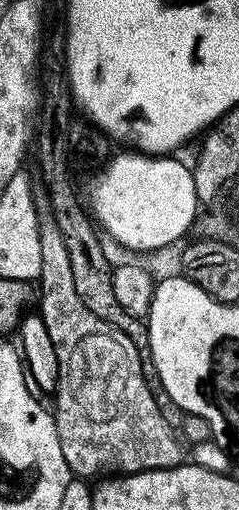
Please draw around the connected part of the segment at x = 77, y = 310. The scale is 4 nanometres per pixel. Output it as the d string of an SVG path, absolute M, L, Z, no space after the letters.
M38 196L36 209L40 217L41 237L41 275L37 282L37 295L40 295L40 299L37 311L45 323L57 356L58 377L53 390L53 414L63 456L72 474L79 479L98 478L102 475L127 476L144 473L146 470L175 469L184 464L185 449L177 441L176 432L162 418L157 403L149 392L133 341L126 330L108 324L81 302L74 286L68 248L65 247L63 232L52 215L50 200L46 196Z

